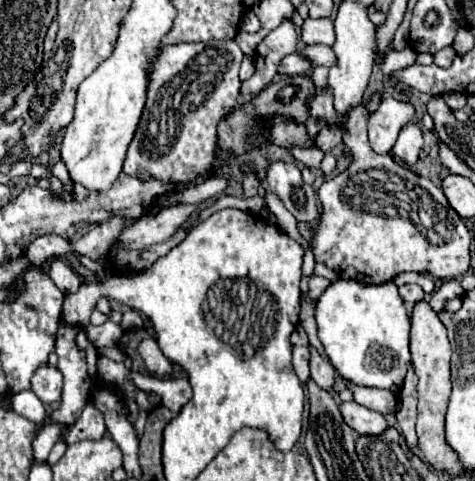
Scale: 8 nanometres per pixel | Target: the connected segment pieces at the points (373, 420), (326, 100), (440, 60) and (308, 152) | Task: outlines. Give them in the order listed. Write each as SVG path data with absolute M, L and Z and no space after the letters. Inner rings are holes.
M342 402L340 412L344 422L360 436L378 436L388 428L388 422L380 412L368 410L356 402Z
M316 90L316 98L310 102L310 114L312 116L320 116L326 120L326 124L340 124L344 122L344 118L336 118L336 112L332 110L332 94L320 94Z
M444 48L444 50L434 54L434 64L440 66L440 68L448 68L452 64L452 60L454 60L454 50L452 48Z
M294 146L294 148L290 148L288 150L290 154L292 154L292 158L296 160L296 162L302 162L304 166L308 166L308 168L318 168L318 164L320 164L320 160L324 158L324 152L322 150L318 150L316 146L308 146L308 148L300 148L300 146Z

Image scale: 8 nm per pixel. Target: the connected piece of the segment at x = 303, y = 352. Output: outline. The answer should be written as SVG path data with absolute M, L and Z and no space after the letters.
M294 346L292 364L294 364L294 372L298 374L298 378L300 378L302 384L306 384L308 378L310 378L308 362L310 362L310 348L308 346Z

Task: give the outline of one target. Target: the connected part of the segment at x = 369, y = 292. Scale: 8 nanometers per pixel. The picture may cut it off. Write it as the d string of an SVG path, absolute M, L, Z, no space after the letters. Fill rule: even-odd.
M356 280L332 282L316 302L318 338L338 374L358 386L400 392L410 366L410 318L394 282L362 286Z

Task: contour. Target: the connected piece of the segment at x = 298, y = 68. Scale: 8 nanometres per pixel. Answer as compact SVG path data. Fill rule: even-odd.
M290 54L288 58L284 58L280 64L278 64L278 74L280 76L298 76L298 74L304 74L308 70L308 62L304 58L300 58L298 54Z

